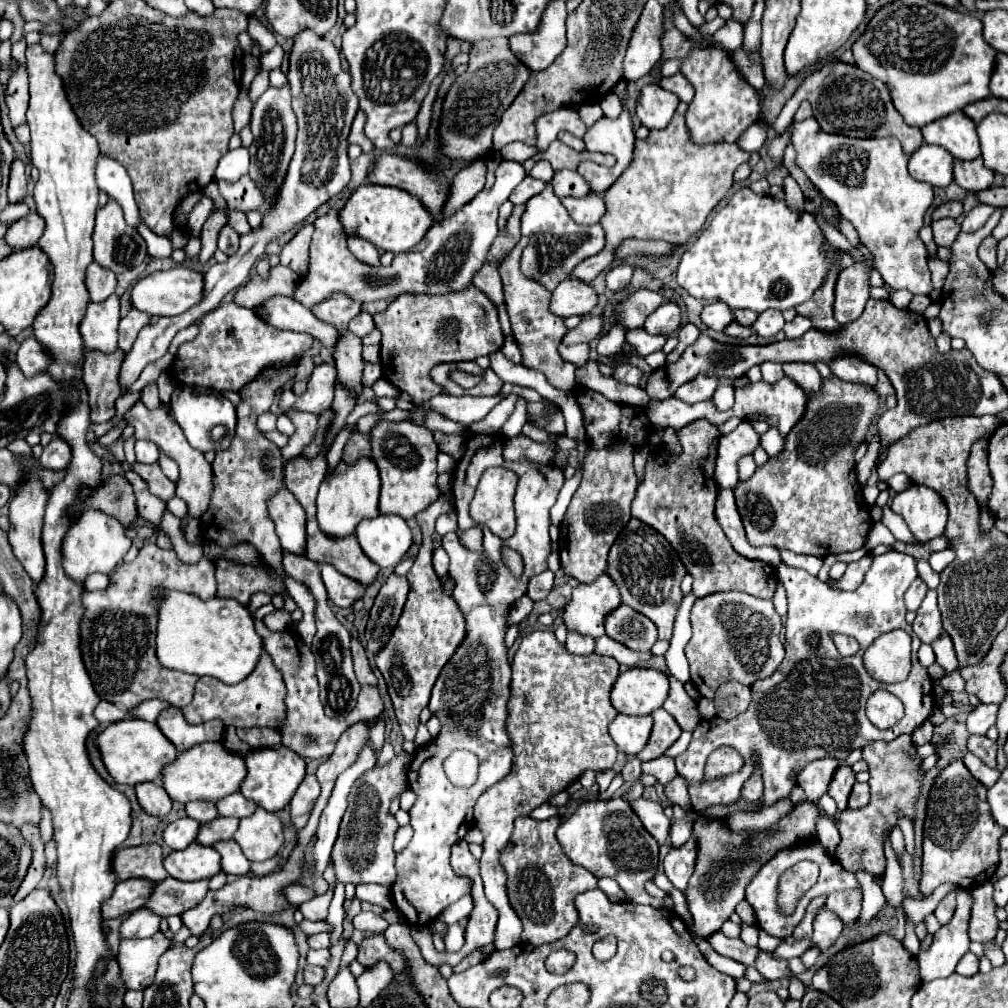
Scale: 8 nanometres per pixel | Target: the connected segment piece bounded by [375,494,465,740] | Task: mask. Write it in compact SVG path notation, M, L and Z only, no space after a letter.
M443 494L429 508L425 508L423 512L415 516L417 524L423 530L423 544L419 548L413 568L407 574L411 590L409 590L403 614L395 630L391 632L387 644L375 654L377 668L381 670L387 682L389 696L395 706L395 716L397 716L397 722L399 722L399 728L405 740L415 738L419 714L429 704L429 696L431 696L435 678L439 676L441 668L451 658L451 654L455 652L455 646L459 646L465 634L463 614L459 606L455 606L455 600L443 592L443 586L431 566L431 554L433 554L431 534L435 532L435 520L449 510L453 510L453 498L451 494Z

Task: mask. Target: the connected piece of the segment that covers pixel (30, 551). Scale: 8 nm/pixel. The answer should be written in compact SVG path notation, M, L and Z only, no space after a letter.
M31 478L31 482L27 482L27 486L21 486L9 502L9 520L11 520L9 542L13 546L15 558L23 564L25 572L31 576L31 580L35 584L39 580L43 580L43 576L45 576L45 554L43 554L43 542L41 542L45 506L47 506L47 490L43 490L43 486L39 486L39 482L35 482L35 478Z

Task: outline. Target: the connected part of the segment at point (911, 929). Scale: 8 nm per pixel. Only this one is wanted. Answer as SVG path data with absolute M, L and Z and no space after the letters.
M905 916L905 922L907 922L907 936L903 940L903 946L915 956L919 952L919 938L915 934L915 926L913 926L913 922L911 922L909 916Z

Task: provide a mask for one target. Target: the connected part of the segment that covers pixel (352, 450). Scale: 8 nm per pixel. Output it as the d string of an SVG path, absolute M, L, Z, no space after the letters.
M355 430L344 447L343 459L346 462L355 462L355 458L359 458L359 456L369 456L369 454L371 454L369 438L367 438L365 434L359 434L359 432Z

